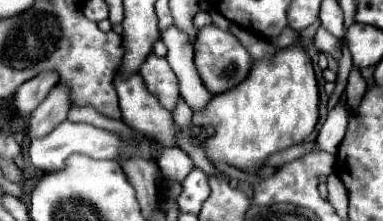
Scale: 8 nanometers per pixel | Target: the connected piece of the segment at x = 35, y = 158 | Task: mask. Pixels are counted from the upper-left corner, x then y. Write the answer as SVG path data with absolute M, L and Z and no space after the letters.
M63 121L59 127L55 127L55 131L45 135L43 139L35 139L35 141L29 143L29 161L41 173L63 171L65 161L73 153L81 153L81 155L87 155L87 157L93 157L93 159L119 159L119 157L133 157L133 155L155 159L159 149L153 149L151 141L125 143L115 133L109 133L105 129L97 129L93 125L87 125L87 123L71 123L71 121Z

